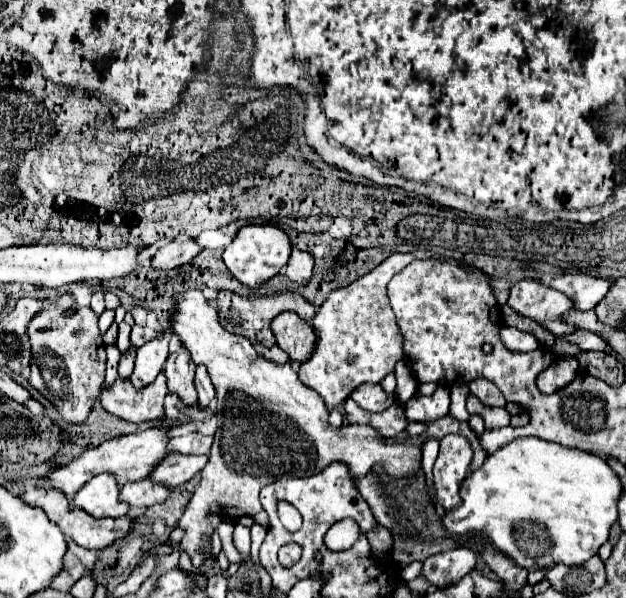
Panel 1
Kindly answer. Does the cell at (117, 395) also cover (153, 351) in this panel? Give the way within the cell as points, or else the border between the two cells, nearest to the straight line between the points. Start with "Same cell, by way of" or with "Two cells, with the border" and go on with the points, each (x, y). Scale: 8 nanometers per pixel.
Two cells, with the border (129, 380), (131, 385), (134, 386), (135, 391), (141, 391), (142, 388), (153, 384), (154, 380), (157, 380), (158, 374), (163, 372)

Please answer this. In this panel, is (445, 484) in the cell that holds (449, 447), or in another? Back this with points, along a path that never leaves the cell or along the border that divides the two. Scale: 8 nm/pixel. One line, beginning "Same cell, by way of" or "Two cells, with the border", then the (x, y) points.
Same cell, by way of (451, 466)

